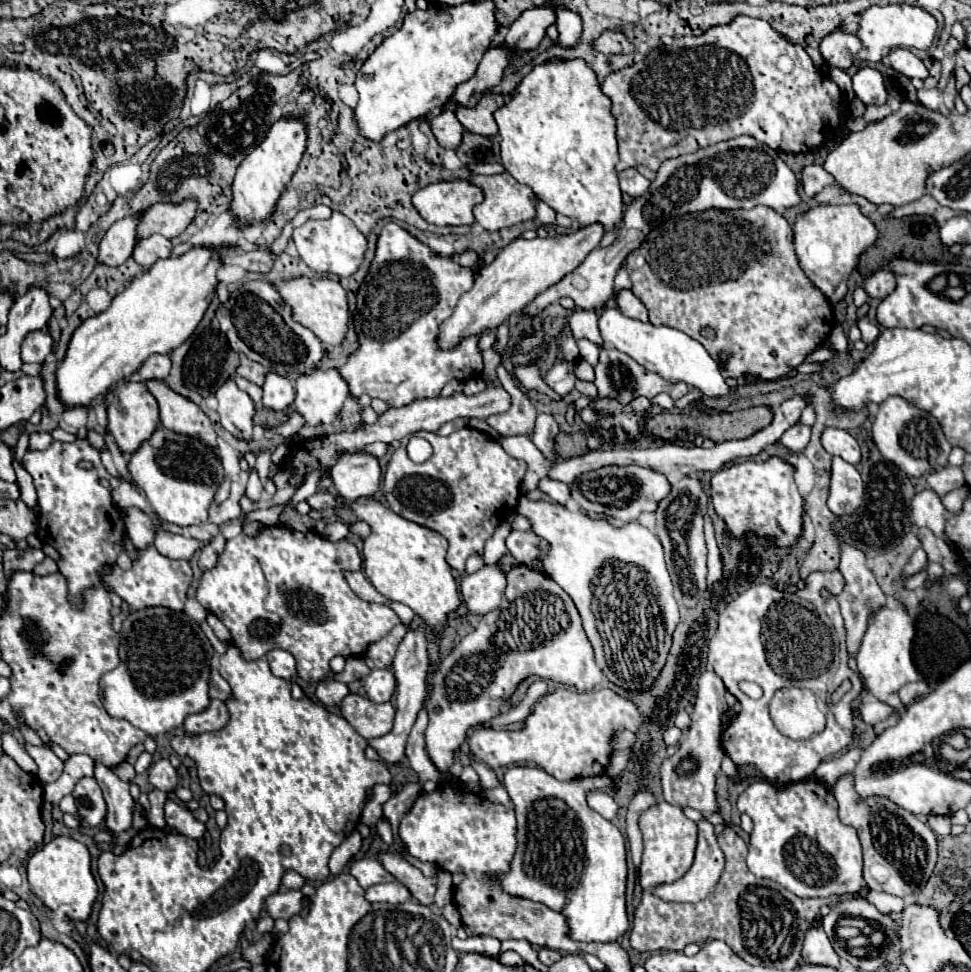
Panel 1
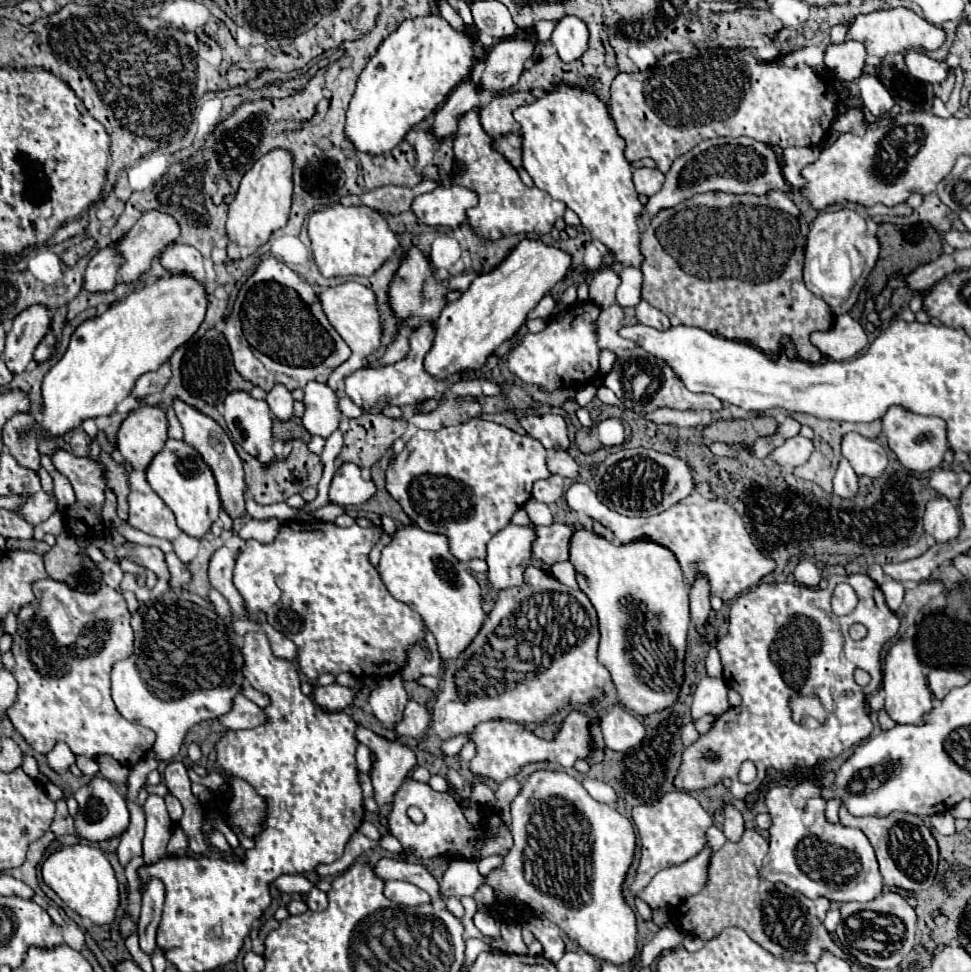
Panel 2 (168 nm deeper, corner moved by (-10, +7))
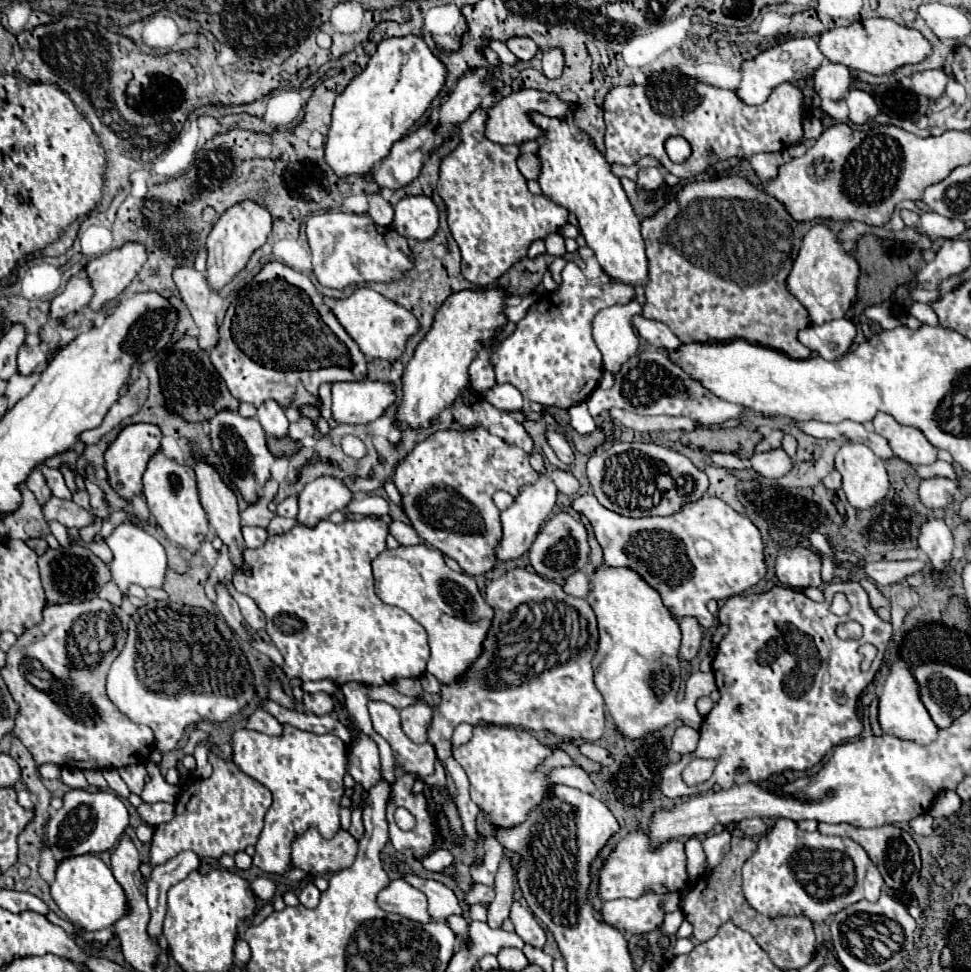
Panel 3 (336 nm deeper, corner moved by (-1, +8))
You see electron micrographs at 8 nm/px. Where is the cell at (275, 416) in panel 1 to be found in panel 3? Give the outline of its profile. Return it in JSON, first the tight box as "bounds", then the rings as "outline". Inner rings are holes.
{"bounds":[267,436,301,456],"outline":[[[285,436],[285,438],[267,438],[267,446],[275,456],[291,456],[301,448],[301,444],[297,440],[291,440],[289,436]]]}

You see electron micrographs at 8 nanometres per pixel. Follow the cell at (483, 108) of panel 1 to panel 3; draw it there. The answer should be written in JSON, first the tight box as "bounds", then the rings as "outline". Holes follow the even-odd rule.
{"bounds":[485,90,571,144],"outline":[[[517,90],[509,96],[505,96],[501,102],[497,102],[495,106],[491,106],[487,110],[487,122],[485,122],[485,136],[491,142],[497,144],[521,144],[525,140],[535,140],[541,136],[541,130],[537,126],[533,126],[533,122],[527,118],[527,112],[537,110],[545,116],[557,116],[557,118],[565,118],[567,110],[571,108],[571,104],[563,102],[561,98],[541,92],[541,90]]]}

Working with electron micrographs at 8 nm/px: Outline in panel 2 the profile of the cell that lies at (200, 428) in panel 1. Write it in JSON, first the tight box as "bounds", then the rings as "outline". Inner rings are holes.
{"bounds":[174,399,246,519],"outline":[[[180,399],[174,401],[174,411],[176,411],[176,417],[180,419],[180,423],[184,427],[184,441],[202,455],[204,463],[210,467],[210,471],[212,471],[212,475],[216,479],[218,495],[220,495],[220,501],[222,501],[222,509],[232,519],[246,517],[246,505],[244,505],[244,491],[246,491],[244,469],[242,469],[242,461],[240,461],[238,453],[234,451],[234,447],[230,443],[230,437],[224,433],[224,429],[216,421],[212,421],[206,415],[202,415],[200,411],[188,407]]]}

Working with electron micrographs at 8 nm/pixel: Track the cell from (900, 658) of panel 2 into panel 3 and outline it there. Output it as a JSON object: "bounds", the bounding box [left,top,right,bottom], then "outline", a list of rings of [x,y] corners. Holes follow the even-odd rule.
{"bounds":[879,662,937,744],"outline":[[[897,662],[891,666],[891,672],[883,684],[883,692],[879,696],[879,724],[885,734],[895,734],[903,740],[913,740],[919,744],[929,744],[937,738],[937,726],[929,718],[929,712],[925,710],[917,680],[913,678],[909,666],[905,662]]]}

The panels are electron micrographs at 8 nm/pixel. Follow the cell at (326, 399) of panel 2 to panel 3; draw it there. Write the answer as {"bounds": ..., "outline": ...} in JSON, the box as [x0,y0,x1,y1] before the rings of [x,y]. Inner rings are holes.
{"bounds":[289,416,315,440],"outline":[[[301,416],[297,422],[293,422],[291,426],[289,426],[289,436],[293,438],[293,440],[303,440],[303,438],[307,438],[307,436],[313,436],[315,434],[315,422],[311,420],[311,418],[307,418],[307,416]]]}

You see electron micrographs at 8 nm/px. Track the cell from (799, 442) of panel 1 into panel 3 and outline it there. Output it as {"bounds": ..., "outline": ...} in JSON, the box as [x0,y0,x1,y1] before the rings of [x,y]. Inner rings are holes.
{"bounds":[751,448,793,478],"outline":[[[777,448],[763,454],[753,454],[751,466],[765,478],[779,478],[779,476],[785,476],[793,468],[793,460],[783,448]]]}

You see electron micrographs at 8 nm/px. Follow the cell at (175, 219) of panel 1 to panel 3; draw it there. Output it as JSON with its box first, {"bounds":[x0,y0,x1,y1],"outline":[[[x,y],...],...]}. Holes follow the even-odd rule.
{"bounds":[85,242,147,310],"outline":[[[125,242],[123,246],[103,254],[101,258],[93,258],[85,266],[85,272],[95,288],[89,306],[93,310],[99,310],[103,304],[117,298],[125,290],[125,286],[137,276],[145,260],[147,250],[145,244],[139,242]]]}

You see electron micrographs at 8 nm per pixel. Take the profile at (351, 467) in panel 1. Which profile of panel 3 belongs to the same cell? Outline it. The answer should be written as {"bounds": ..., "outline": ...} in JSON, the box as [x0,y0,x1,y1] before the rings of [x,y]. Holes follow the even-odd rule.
{"bounds":[297,478,353,526],"outline":[[[317,478],[299,494],[297,520],[305,526],[315,526],[335,510],[343,510],[351,498],[353,494],[349,494],[345,482],[337,482],[337,478]]]}

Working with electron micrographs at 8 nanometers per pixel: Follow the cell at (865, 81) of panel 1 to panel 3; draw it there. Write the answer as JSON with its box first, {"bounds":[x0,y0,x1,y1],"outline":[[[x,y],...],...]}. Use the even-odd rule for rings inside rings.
{"bounds":[845,88,879,124],"outline":[[[851,88],[847,92],[847,96],[845,96],[845,102],[849,106],[849,120],[855,122],[855,124],[865,124],[873,116],[879,114],[879,106],[873,100],[873,96],[867,94],[867,92],[863,92],[863,90]]]}

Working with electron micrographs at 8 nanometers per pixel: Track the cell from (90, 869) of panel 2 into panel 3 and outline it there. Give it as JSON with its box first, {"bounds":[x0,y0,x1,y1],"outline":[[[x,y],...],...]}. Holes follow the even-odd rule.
{"bounds":[51,854,127,930],"outline":[[[83,854],[77,858],[67,858],[57,866],[55,882],[51,884],[51,896],[61,912],[79,928],[101,930],[113,926],[121,914],[127,910],[123,888],[111,874],[111,868],[95,854]]]}

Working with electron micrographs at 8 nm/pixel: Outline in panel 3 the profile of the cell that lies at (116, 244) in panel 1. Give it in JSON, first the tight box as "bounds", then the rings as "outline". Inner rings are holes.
{"bounds":[51,274,93,320],"outline":[[[75,274],[69,278],[63,294],[55,296],[51,302],[51,316],[65,320],[69,314],[79,312],[93,298],[93,286],[87,274]]]}

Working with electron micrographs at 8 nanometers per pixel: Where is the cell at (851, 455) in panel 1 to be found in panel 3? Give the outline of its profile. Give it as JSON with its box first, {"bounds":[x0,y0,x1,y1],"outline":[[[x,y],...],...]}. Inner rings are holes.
{"bounds":[835,442,889,508],"outline":[[[849,442],[835,454],[835,468],[843,476],[843,490],[851,506],[871,508],[889,490],[885,462],[865,444]]]}

